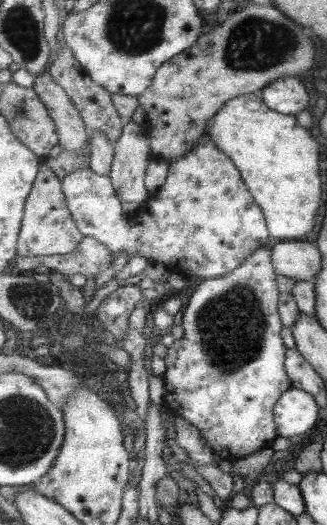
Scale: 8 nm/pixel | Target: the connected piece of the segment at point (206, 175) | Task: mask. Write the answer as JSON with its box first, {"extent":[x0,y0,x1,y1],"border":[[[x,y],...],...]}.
{"extent":[63,134,269,279],"border":[[[209,134],[199,140],[196,148],[180,160],[169,163],[167,182],[148,201],[145,214],[125,216],[122,201],[115,195],[110,176],[102,176],[91,170],[81,170],[63,180],[63,188],[69,211],[84,236],[100,240],[110,250],[114,259],[119,252],[126,252],[127,258],[143,256],[150,264],[164,264],[169,273],[184,274],[188,278],[217,279],[237,269],[256,250],[269,240],[268,222],[264,210],[256,204],[253,194],[245,185],[241,170],[227,154],[217,148]]]}

